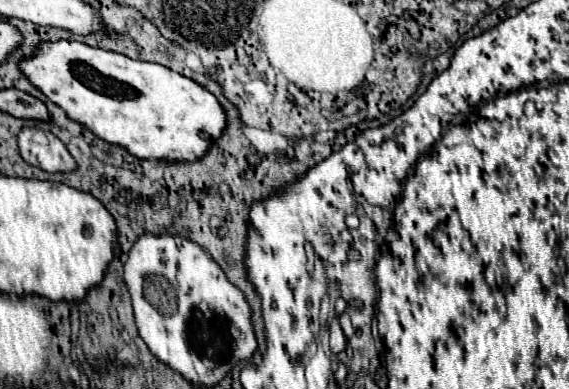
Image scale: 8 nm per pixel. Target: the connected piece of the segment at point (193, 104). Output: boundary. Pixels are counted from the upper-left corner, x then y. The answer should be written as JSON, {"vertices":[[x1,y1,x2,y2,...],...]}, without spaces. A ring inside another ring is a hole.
{"vertices":[[59,39,41,41,31,57,19,61,19,71,33,83,35,89,59,105,71,121,79,121,95,137,127,149,137,159,157,161,195,161,205,155,209,145,225,129,225,115,217,99,195,81,147,61,133,61,121,53,89,47,79,41]]}

